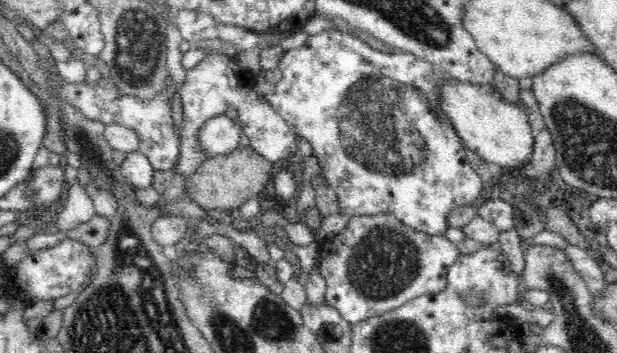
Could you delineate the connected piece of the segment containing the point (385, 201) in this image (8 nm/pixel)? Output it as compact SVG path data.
M339 29L323 30L309 36L304 45L287 50L284 52L278 68L283 77L276 85L267 83L263 73L255 74L256 90L264 95L270 107L285 120L287 126L297 136L303 137L312 145L312 152L318 159L321 175L325 176L327 185L331 186L338 196L341 213L349 217L390 213L417 231L424 231L429 235L444 235L446 229L449 228L446 222L447 215L456 208L472 205L481 196L483 181L467 162L465 147L461 144L462 140L457 136L455 128L452 127L451 120L439 110L439 89L443 83L449 81L449 78L453 78L449 73L443 72L435 65L428 63L427 60L417 58L407 52L394 51L393 54L389 54L375 50L359 38Z

